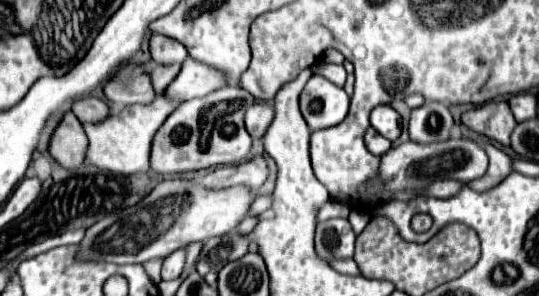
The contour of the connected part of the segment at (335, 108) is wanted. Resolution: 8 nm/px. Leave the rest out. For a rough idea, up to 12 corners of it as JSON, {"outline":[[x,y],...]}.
{"outline":[[312,75],[300,111],[312,131],[334,127],[348,113],[348,95]]}

